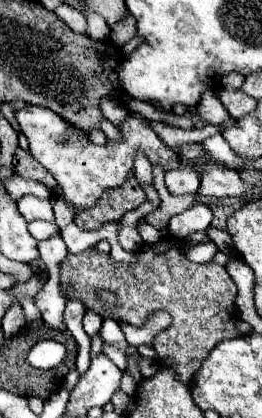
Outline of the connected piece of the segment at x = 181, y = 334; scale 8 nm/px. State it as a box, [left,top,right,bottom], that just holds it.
[60,239,240,383]

